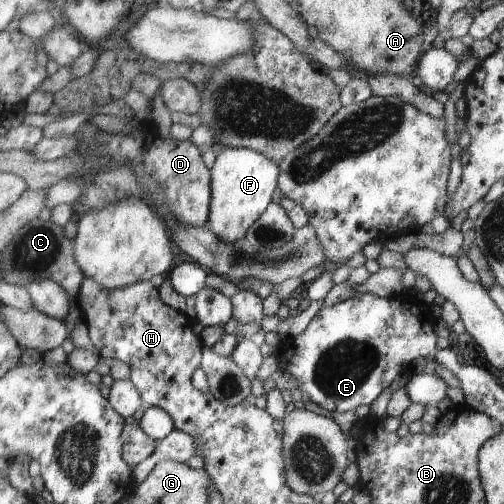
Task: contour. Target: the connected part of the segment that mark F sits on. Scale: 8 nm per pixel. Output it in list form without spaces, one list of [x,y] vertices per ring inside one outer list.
[[[229,147],[216,157],[212,172],[212,203],[208,227],[228,243],[238,243],[271,206],[280,177],[279,164],[243,147]]]

